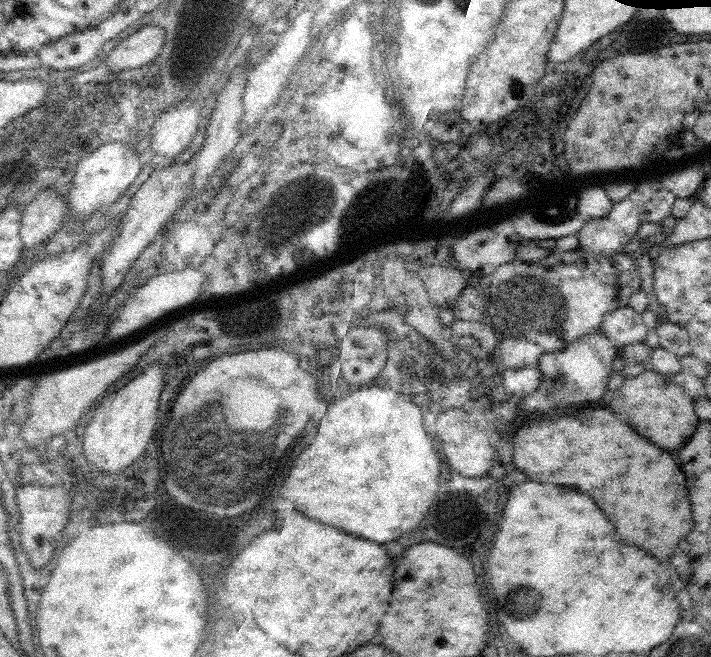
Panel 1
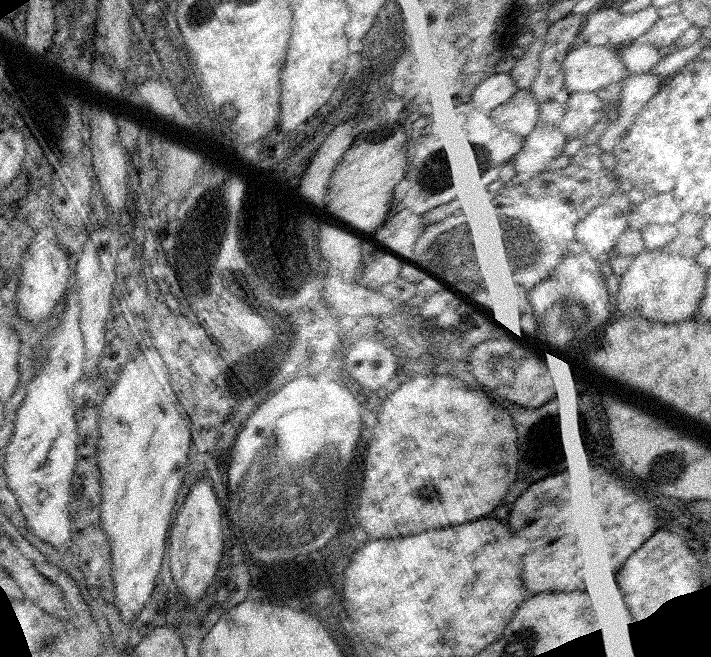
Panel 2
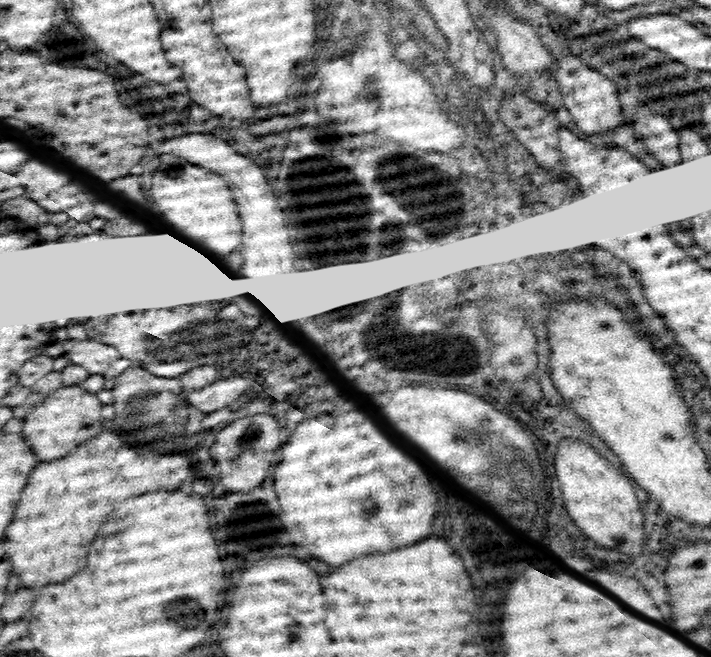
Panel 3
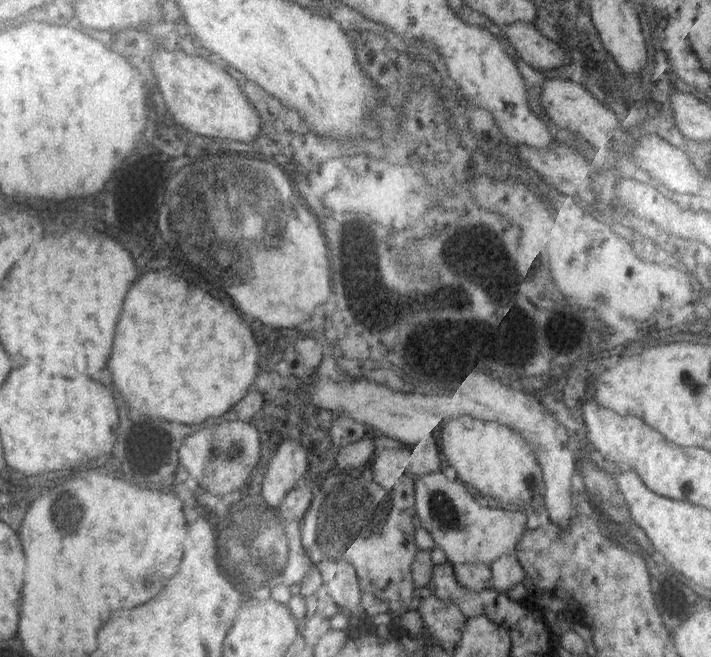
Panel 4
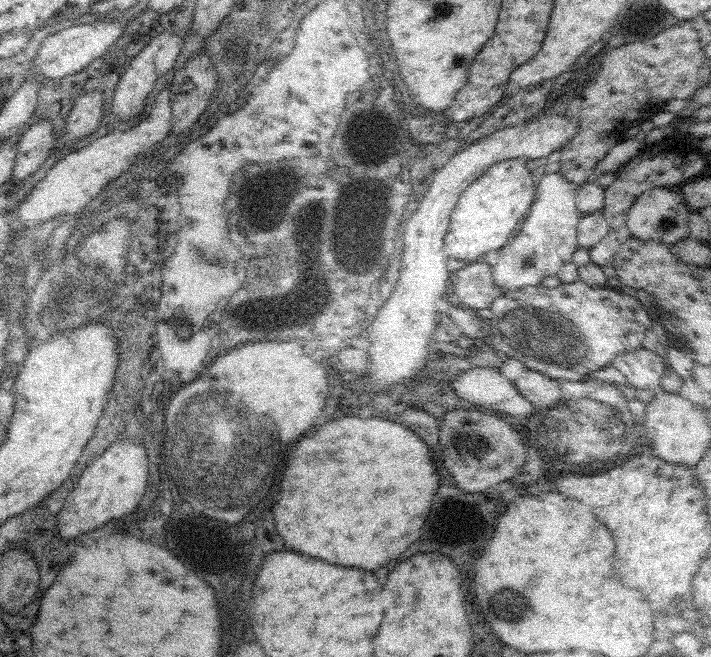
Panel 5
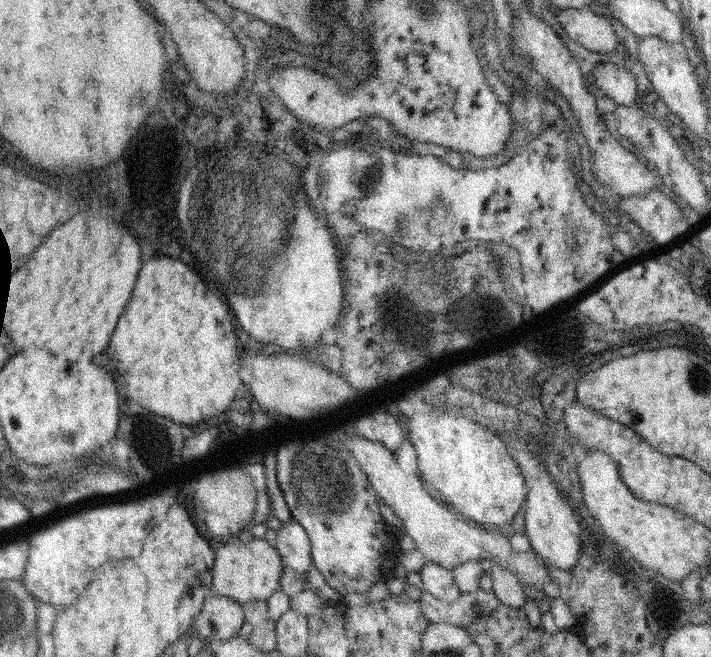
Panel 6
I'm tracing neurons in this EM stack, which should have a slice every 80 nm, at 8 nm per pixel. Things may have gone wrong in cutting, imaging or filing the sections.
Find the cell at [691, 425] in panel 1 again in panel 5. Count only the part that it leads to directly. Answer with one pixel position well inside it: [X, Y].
[675, 429]

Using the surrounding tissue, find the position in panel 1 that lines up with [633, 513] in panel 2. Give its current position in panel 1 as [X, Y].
[469, 625]

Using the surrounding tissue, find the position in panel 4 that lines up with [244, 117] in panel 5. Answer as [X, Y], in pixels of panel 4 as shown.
[577, 210]

